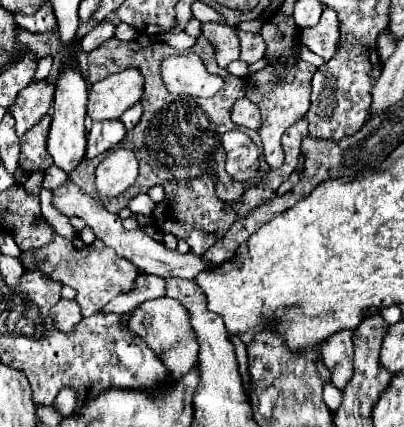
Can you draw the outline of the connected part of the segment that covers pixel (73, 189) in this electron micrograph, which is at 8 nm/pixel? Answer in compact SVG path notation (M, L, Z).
M67 179L61 187L57 187L53 191L53 207L57 211L61 211L67 217L81 217L97 235L97 239L101 239L105 245L113 247L117 255L125 257L127 261L131 261L137 269L149 273L149 275L157 275L157 277L183 277L183 279L195 279L199 273L209 271L213 265L205 263L205 259L193 255L193 253L185 253L181 255L179 251L171 251L167 249L163 243L155 241L153 237L149 237L147 233L135 229L135 231L125 231L121 227L121 219L115 213L109 213L103 203L91 195L87 195L85 191L81 191L71 179Z

